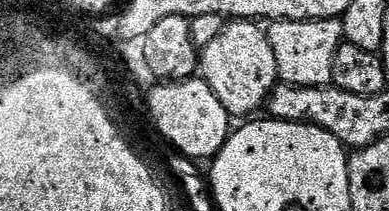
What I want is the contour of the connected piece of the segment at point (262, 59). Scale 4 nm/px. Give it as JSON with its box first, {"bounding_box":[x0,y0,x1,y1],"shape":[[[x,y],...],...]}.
{"bounding_box":[201,20,280,115],"shape":[[[255,20],[228,21],[217,37],[202,47],[201,77],[209,84],[217,100],[221,100],[228,115],[251,114],[258,106],[260,109],[280,81],[278,64],[266,29]]]}

